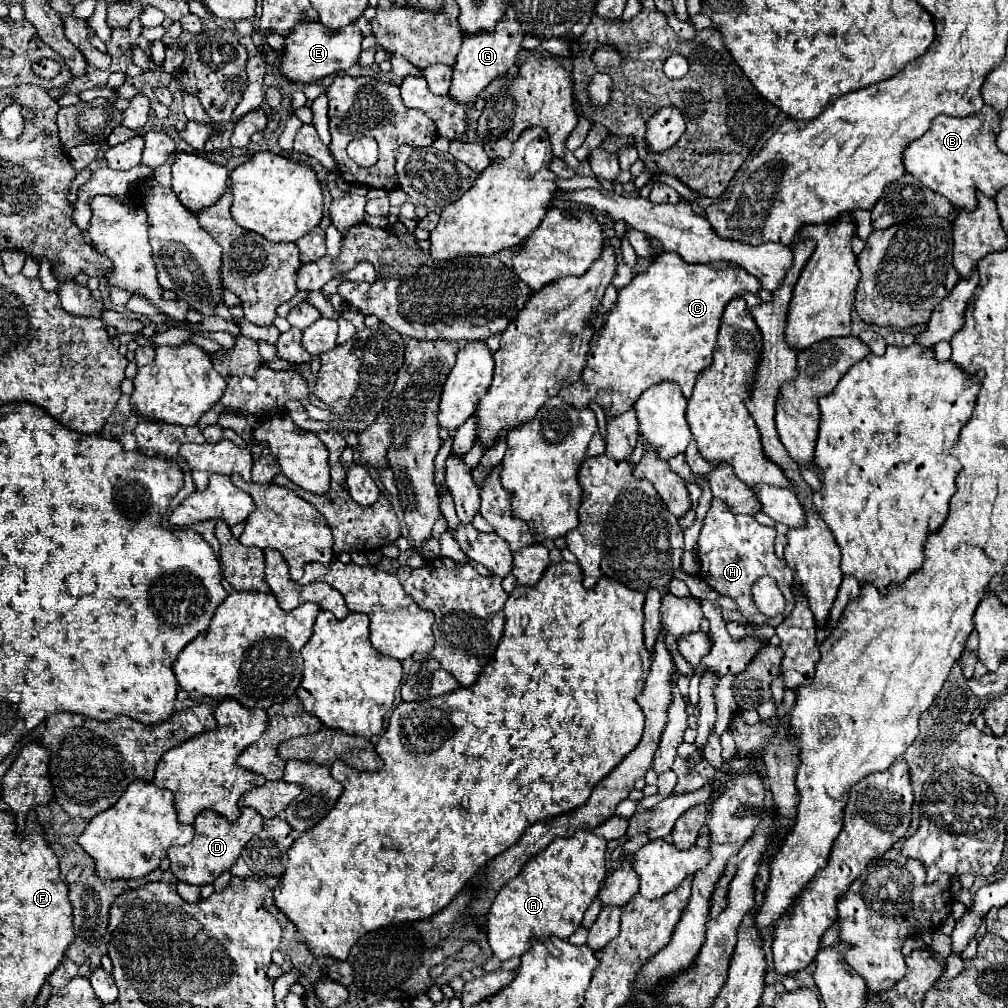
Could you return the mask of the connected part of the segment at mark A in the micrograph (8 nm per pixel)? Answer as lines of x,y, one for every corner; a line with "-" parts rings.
575,831
573,837
567,837
567,839
559,837
545,851
541,851
539,855
533,855
523,865
523,871
519,871
519,875
511,879
511,883
501,887
501,891
497,893
491,905
491,911
487,915
487,925
489,925
487,935
489,935
489,945
493,949
493,955
505,961
527,953
531,949
531,941
541,941
545,945
551,945
551,937
567,939
581,925
583,913
595,901
597,891
607,877
605,849
607,849
607,841
599,839
599,835
591,831

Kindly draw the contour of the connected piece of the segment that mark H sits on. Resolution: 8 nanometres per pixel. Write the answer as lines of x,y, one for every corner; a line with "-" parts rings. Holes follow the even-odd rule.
713,499
711,509
707,511
699,535
699,561
701,561
701,571
699,577
707,581
707,585
717,591
719,595
731,597
737,603
737,611
755,625
771,625
777,627
779,623
785,621
785,617
793,611
793,595
791,595
791,583
793,583
793,571
787,567
785,559
779,559
773,551
775,543
775,529
773,527
763,527
759,525
751,515
735,515
727,507
723,499
-
763,573
771,575
779,589
783,591
787,599
787,607
781,615
777,617
765,617
757,611
757,607
751,601
751,585
755,579
759,579

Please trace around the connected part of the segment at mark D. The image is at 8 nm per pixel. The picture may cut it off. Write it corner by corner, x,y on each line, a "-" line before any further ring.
245,807
241,809
239,819
235,823
229,823
225,817
221,817
215,811
213,813
203,811
197,815
193,827
195,827
193,841
183,847
171,847
167,851
167,857
171,861
171,873
177,877
177,881
201,887
201,885
213,883
223,871
229,871
235,865
247,841
263,829
263,817
255,809

